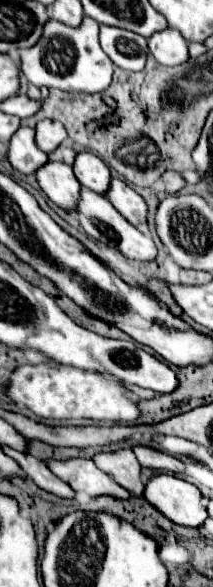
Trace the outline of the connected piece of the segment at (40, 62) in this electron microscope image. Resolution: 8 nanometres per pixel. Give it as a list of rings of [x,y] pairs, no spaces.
[[[85,16],[81,28],[69,28],[57,20],[49,20],[45,24],[41,40],[33,48],[19,50],[21,68],[27,80],[35,86],[51,86],[73,92],[101,92],[111,84],[113,62],[99,46],[99,24]]]

